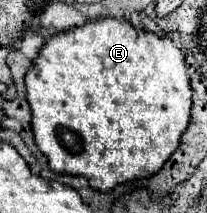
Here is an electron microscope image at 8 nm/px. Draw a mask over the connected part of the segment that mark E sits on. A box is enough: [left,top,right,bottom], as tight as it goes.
[25,18,191,192]

